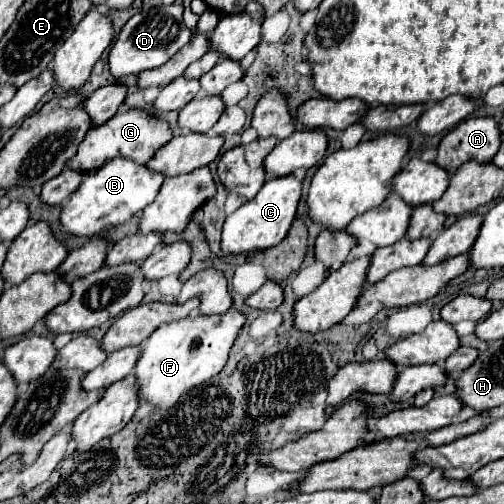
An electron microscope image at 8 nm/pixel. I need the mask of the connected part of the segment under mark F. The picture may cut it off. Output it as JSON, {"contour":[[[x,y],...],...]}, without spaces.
{"contour":[[[229,309],[223,315],[201,317],[193,315],[183,321],[163,323],[151,337],[141,345],[141,355],[135,363],[135,379],[139,399],[153,407],[153,411],[167,413],[175,407],[187,391],[215,377],[227,363],[229,349],[245,323],[245,315]]]}

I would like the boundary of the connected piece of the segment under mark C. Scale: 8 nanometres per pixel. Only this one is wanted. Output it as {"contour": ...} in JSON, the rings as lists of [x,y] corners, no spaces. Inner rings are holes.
{"contour":[[[295,175],[265,181],[261,191],[251,201],[241,205],[235,213],[231,213],[225,219],[223,235],[221,235],[221,251],[225,255],[251,253],[251,251],[255,253],[279,245],[279,241],[283,241],[283,237],[287,235],[293,223],[299,199],[301,199],[301,181]]]}

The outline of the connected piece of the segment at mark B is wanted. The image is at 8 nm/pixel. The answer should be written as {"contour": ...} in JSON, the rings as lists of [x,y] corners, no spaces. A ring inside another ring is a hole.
{"contour":[[[115,157],[97,171],[91,171],[83,177],[79,189],[61,205],[61,231],[71,237],[93,237],[103,235],[111,227],[117,227],[139,211],[143,211],[157,195],[163,183],[163,175],[147,169],[145,165],[133,163],[125,157]]]}

